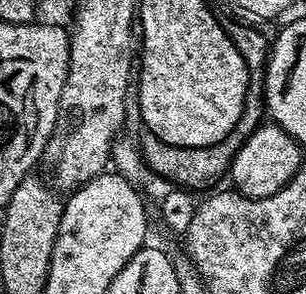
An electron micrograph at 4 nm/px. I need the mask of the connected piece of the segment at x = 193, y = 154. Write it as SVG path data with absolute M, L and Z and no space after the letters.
M224 20L222 27L232 43L239 49L240 56L248 67L248 89L244 97L243 113L240 114L239 121L236 122L235 129L228 134L228 137L212 143L211 146L182 147L180 151L171 151L157 147L155 135L149 132L142 132L139 137L139 146L142 155L150 169L163 165L163 161L171 161L173 165L173 175L177 177L177 185L188 190L199 191L215 184L221 177L228 174L229 167L233 163L235 153L246 143L247 137L251 135L255 128L259 127L264 120L267 108L265 105L265 68L268 67L268 56L271 47L270 40L266 35L259 33L255 25L245 25L237 21Z

